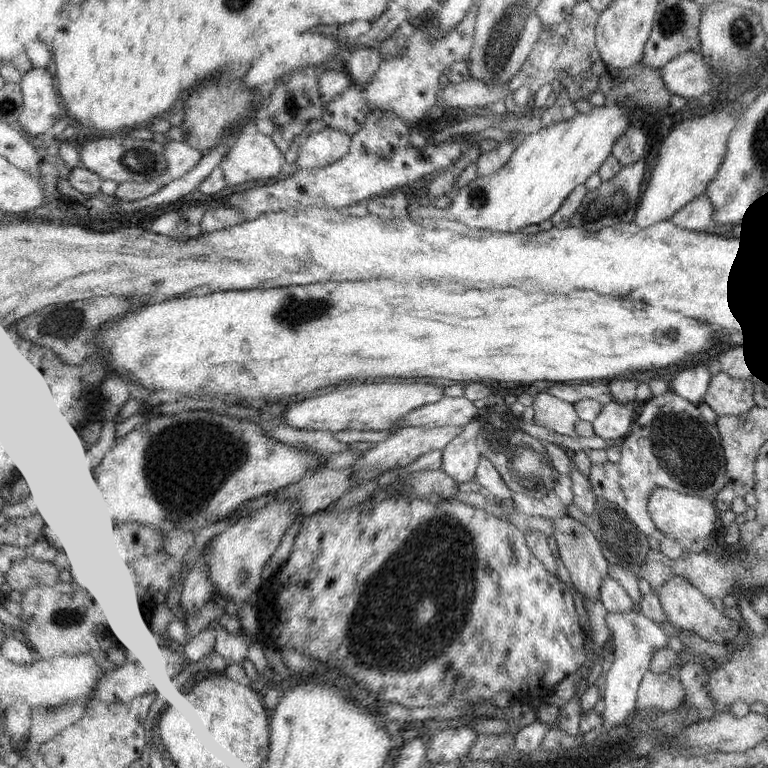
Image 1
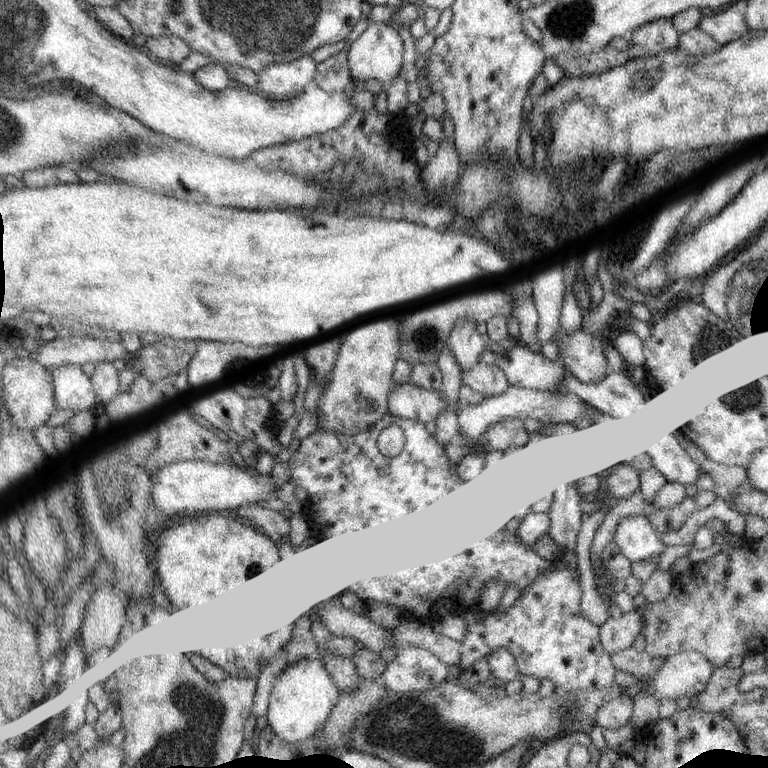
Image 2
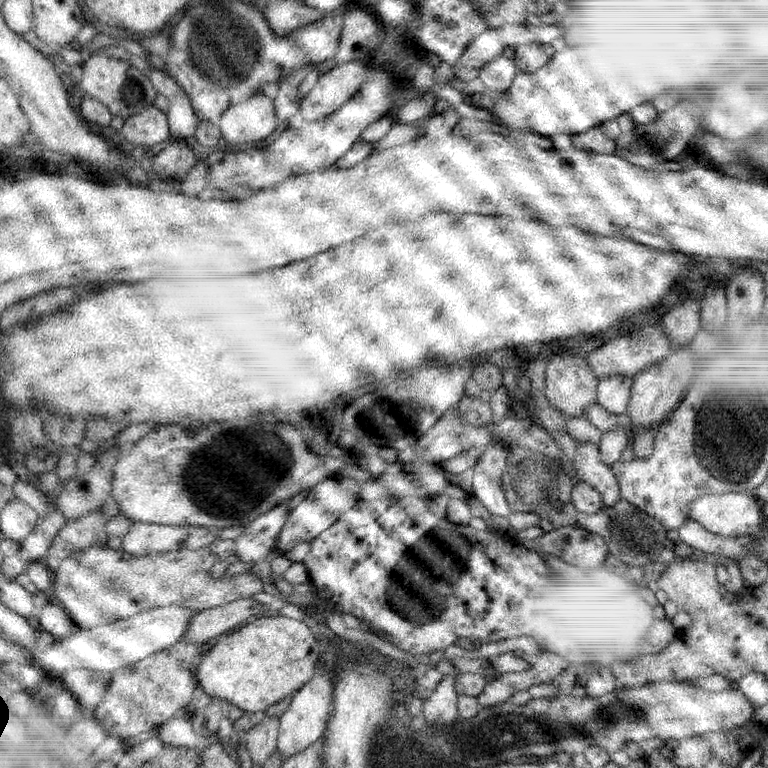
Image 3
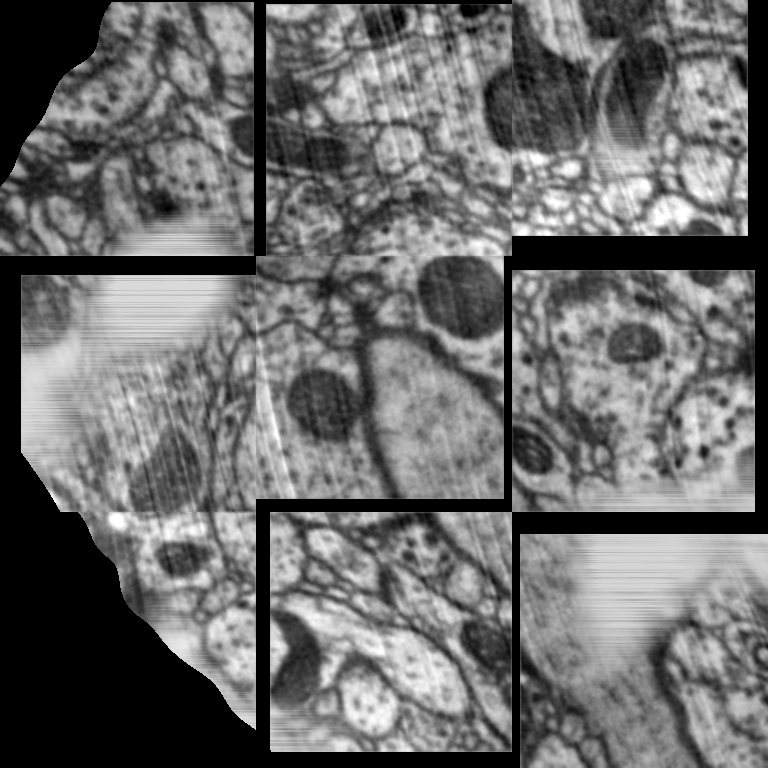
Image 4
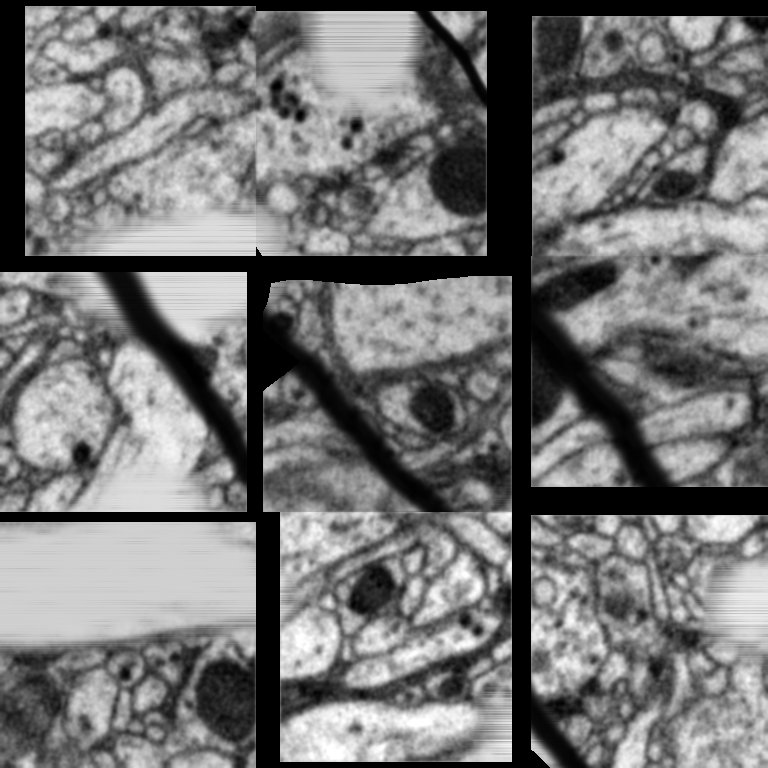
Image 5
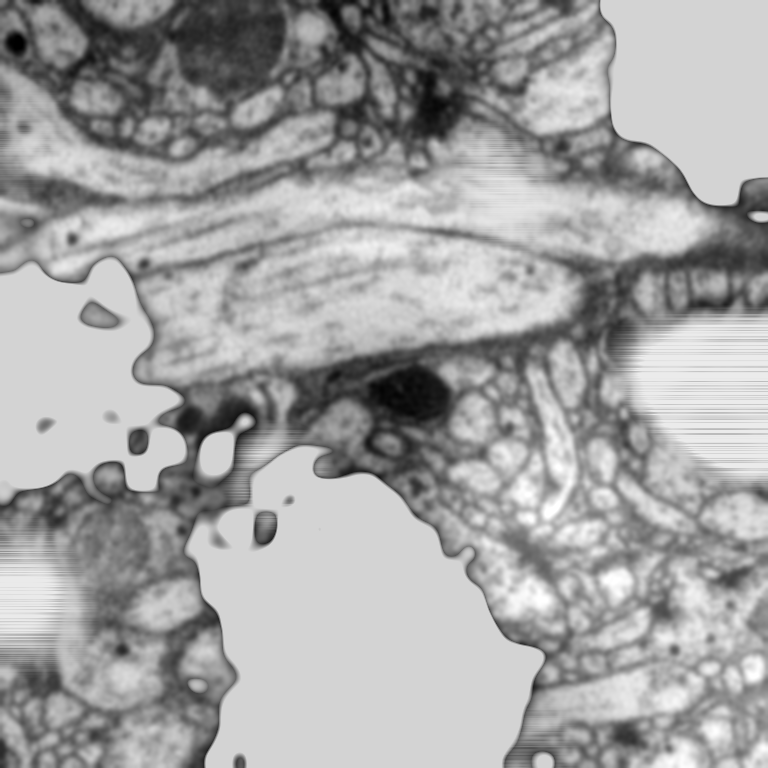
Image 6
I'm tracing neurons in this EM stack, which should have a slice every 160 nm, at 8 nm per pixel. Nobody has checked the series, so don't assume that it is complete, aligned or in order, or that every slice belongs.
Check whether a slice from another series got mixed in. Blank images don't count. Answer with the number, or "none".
4

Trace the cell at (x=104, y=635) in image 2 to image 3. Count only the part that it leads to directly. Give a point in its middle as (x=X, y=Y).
(x=81, y=743)

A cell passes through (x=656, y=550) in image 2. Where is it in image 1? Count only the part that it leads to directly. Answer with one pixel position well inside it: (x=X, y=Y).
(x=632, y=641)

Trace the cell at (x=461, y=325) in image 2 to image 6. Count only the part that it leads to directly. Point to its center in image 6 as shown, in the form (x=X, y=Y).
(x=475, y=423)

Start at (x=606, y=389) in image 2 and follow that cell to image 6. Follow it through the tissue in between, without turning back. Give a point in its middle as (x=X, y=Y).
(x=661, y=515)

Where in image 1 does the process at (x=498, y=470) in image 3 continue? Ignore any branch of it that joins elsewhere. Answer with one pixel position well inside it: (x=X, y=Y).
(x=489, y=476)

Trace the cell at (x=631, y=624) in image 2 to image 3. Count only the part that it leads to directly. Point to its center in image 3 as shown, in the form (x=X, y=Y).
(x=663, y=632)

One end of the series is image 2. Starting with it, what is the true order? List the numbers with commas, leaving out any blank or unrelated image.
2, 6, 3, 1, 5

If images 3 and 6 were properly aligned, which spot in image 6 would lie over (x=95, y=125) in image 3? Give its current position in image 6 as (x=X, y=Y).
(x=99, y=147)

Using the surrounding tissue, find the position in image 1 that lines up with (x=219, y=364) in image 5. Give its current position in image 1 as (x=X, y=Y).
(x=482, y=567)

